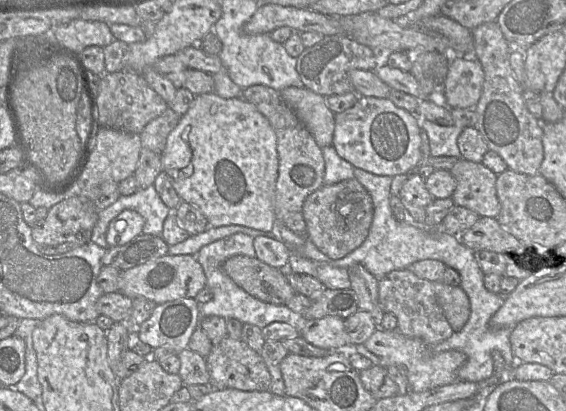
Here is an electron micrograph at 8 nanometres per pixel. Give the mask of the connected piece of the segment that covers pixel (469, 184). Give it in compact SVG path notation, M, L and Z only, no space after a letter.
M458 159L450 169L456 180L452 199L455 205L468 208L480 217L497 218L501 211L497 196L497 175L484 164Z

